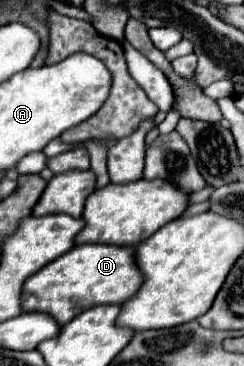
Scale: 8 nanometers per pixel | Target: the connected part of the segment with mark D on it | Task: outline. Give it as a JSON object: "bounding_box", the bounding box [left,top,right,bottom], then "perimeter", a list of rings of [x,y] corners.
{"bounding_box":[22,243,144,325],"perimeter":[[[84,243],[76,245],[68,253],[60,255],[38,273],[26,279],[22,293],[24,311],[44,311],[54,315],[60,325],[72,321],[78,313],[96,307],[96,305],[112,305],[124,303],[138,293],[144,283],[142,271],[136,265],[134,247],[120,245],[96,245]]]}

